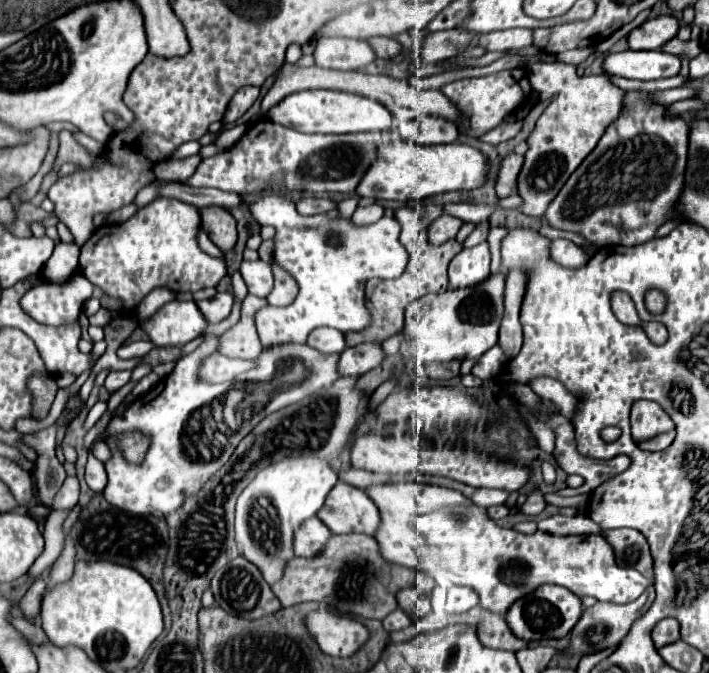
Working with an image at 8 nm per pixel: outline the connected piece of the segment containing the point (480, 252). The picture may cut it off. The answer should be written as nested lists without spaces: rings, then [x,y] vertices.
[[[481,242],[473,248],[463,248],[449,264],[449,288],[469,288],[489,278],[489,244]]]

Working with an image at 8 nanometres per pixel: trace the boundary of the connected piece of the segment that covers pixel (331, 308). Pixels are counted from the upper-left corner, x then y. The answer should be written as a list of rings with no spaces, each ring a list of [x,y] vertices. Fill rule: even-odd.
[[[275,192],[257,194],[249,204],[249,210],[259,226],[273,226],[277,230],[273,238],[273,260],[277,266],[287,270],[299,286],[299,294],[289,306],[263,306],[255,314],[263,346],[285,342],[305,344],[309,332],[319,326],[337,328],[343,334],[361,332],[371,326],[371,312],[365,306],[367,280],[399,278],[409,260],[407,250],[399,244],[401,224],[395,218],[383,216],[369,226],[357,226],[351,218],[343,218],[337,208],[327,214],[305,218],[297,212],[289,196]],[[329,232],[339,232],[343,244],[337,248],[325,244]]]

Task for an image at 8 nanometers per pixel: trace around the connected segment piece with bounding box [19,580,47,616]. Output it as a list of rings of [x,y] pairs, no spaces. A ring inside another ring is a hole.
[[[35,580],[33,584],[31,584],[31,588],[27,590],[27,594],[21,598],[21,602],[19,602],[19,606],[23,608],[23,612],[27,614],[27,616],[37,616],[39,614],[39,608],[41,608],[41,598],[43,598],[43,590],[45,590],[45,580]]]

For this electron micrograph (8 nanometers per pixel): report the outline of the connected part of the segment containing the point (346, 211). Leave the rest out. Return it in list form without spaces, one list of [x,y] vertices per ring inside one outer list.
[[[349,196],[337,204],[337,208],[343,212],[343,216],[351,216],[359,204],[359,196]]]

